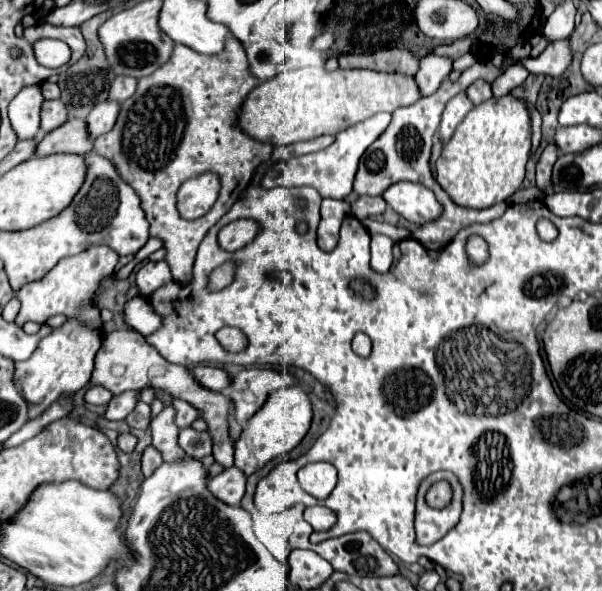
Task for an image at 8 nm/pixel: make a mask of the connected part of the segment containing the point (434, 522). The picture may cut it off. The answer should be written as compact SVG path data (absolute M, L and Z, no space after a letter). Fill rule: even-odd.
M434 472L434 474L430 474L428 478L422 480L418 494L416 494L416 515L414 519L416 542L419 545L436 544L440 538L444 538L458 524L460 514L462 514L462 496L464 496L462 484L452 472ZM436 480L448 480L454 488L452 504L444 510L434 510L424 502L426 490Z

